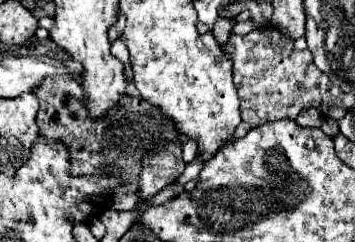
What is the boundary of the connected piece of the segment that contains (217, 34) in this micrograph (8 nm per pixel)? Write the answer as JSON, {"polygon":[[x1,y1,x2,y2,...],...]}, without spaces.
{"polygon":[[220,18,212,30,213,36,219,45,225,45,233,30,234,23,230,22,228,18]]}

